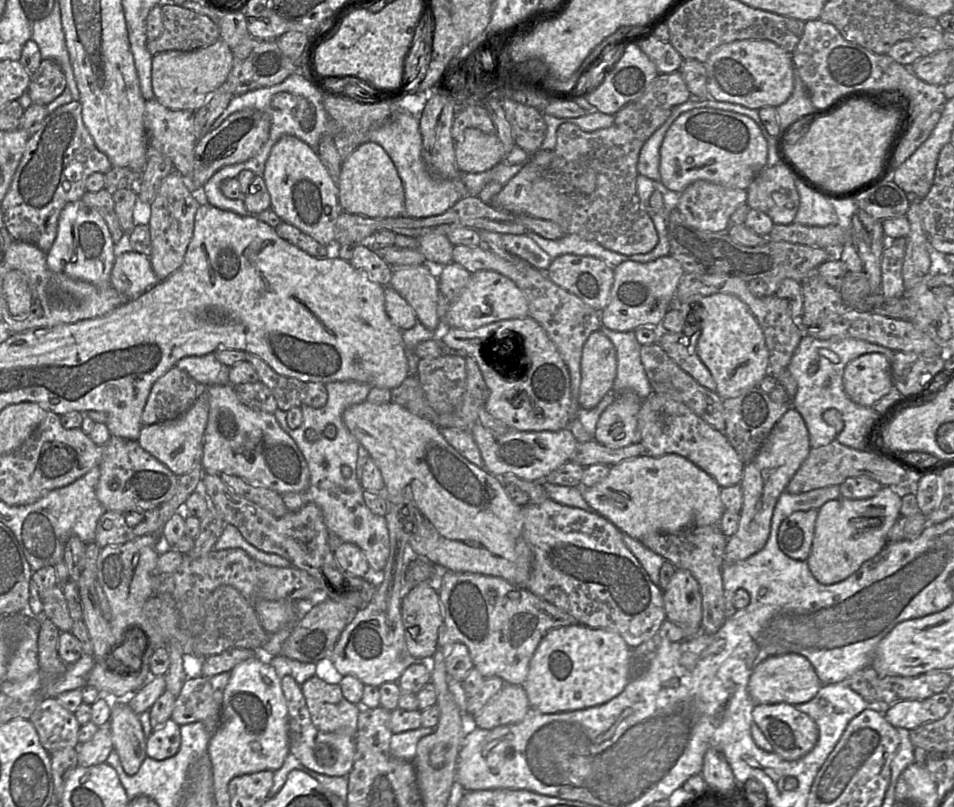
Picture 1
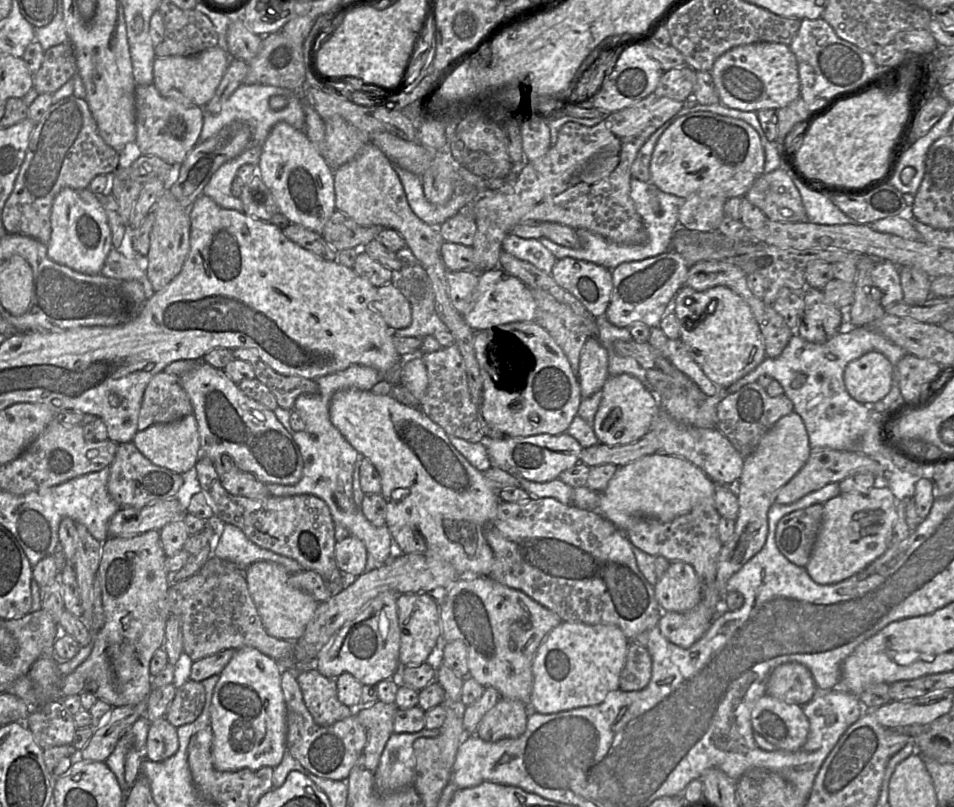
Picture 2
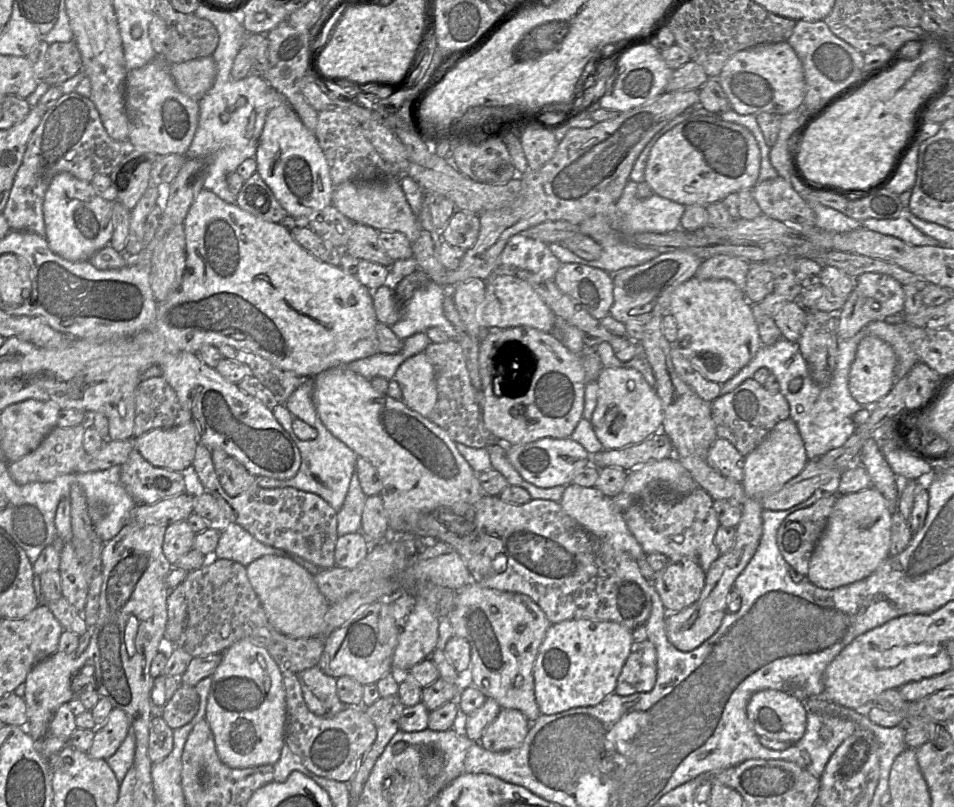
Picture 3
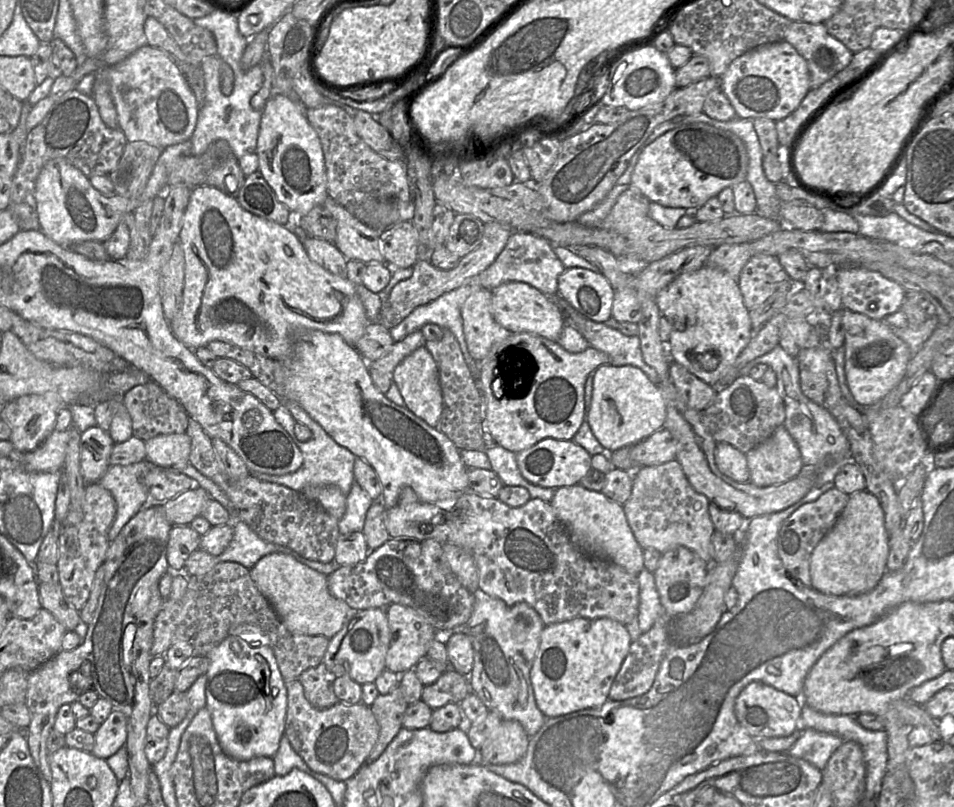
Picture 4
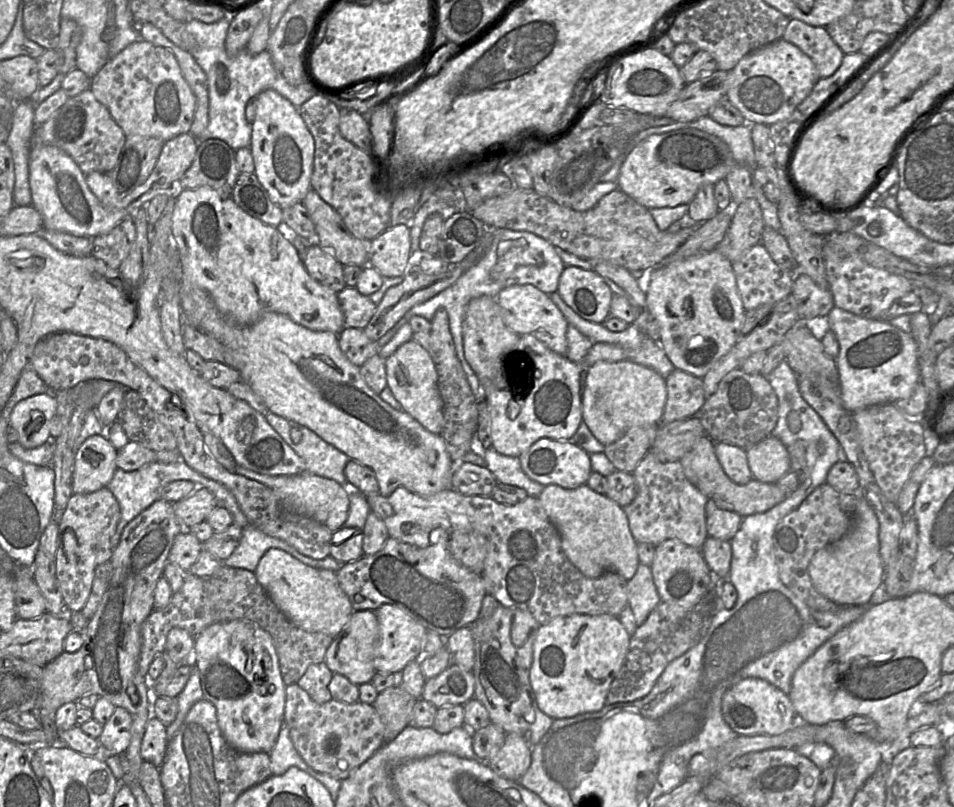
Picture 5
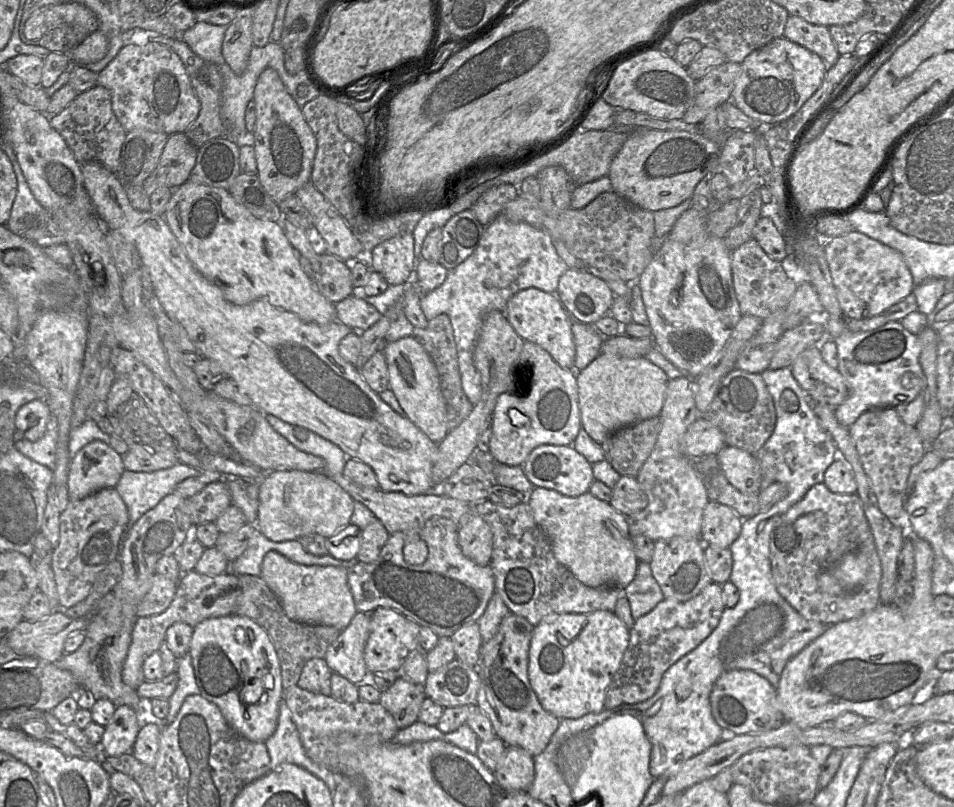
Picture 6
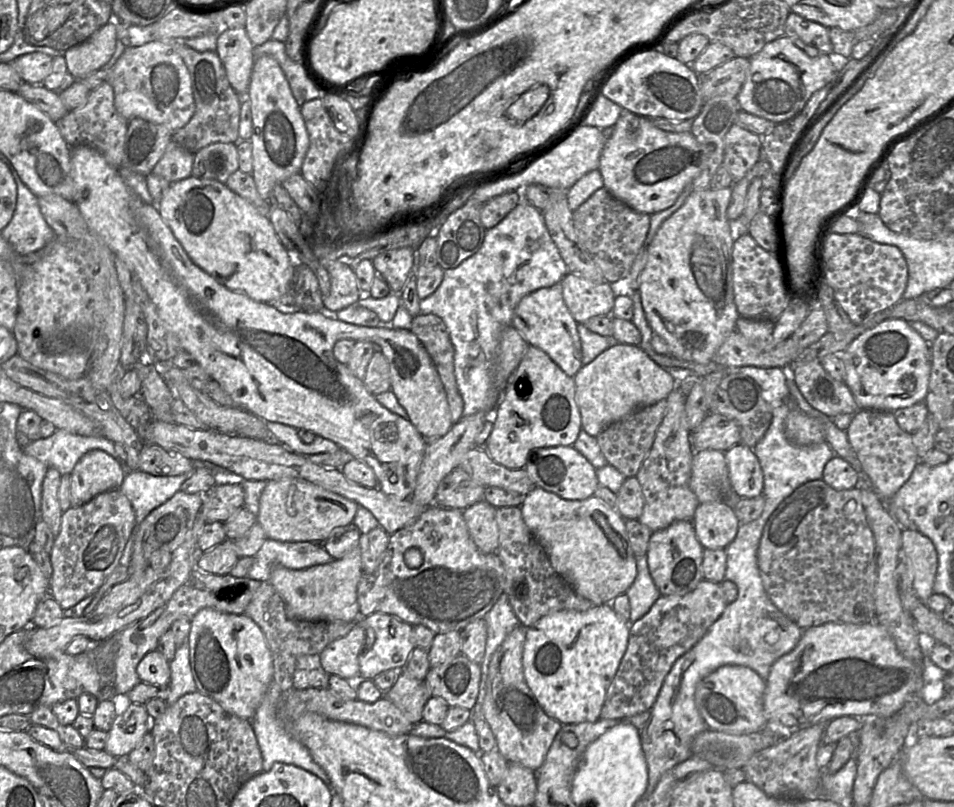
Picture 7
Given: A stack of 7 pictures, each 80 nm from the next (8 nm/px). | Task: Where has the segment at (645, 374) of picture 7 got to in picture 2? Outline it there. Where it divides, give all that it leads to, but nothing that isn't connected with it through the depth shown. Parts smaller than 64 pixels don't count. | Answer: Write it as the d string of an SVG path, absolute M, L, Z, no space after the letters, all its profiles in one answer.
M629 374L609 376L601 389L602 398L594 417L593 431L598 441L608 446L636 442L647 434L660 409L658 398Z

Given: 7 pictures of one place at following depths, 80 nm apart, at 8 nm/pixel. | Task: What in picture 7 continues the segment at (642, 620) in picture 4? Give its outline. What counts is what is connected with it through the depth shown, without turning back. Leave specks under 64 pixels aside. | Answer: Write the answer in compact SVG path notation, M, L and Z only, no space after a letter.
M647 555L636 557L637 576L625 593L630 601L630 623L641 619L662 595L655 585L648 568Z

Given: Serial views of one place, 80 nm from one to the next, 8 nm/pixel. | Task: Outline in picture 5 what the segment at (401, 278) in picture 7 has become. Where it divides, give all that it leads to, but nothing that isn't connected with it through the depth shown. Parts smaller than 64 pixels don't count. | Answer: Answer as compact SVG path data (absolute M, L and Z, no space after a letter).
M405 224L389 227L369 242L368 265L384 278L404 276L411 264L417 264L410 248L410 229Z

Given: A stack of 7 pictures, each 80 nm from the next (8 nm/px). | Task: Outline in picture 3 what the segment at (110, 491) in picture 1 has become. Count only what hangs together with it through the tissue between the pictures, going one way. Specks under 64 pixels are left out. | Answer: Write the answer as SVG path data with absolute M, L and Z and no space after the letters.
M134 449L121 468L121 481L137 503L152 504L185 492L182 472L156 467Z

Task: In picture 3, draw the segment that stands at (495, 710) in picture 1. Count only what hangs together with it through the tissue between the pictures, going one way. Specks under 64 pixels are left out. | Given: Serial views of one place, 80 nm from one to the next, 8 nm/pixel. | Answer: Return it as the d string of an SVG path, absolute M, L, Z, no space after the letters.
M502 709L496 719L487 727L480 745L490 752L504 752L519 748L531 723L516 709Z

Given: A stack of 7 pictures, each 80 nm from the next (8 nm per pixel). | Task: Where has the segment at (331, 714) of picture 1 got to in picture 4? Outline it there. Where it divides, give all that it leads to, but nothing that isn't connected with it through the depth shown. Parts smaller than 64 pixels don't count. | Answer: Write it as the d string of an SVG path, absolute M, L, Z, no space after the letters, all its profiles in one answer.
M321 663L301 673L298 681L302 684L305 697L312 706L317 709L328 709L339 702L333 689L336 677L324 663Z

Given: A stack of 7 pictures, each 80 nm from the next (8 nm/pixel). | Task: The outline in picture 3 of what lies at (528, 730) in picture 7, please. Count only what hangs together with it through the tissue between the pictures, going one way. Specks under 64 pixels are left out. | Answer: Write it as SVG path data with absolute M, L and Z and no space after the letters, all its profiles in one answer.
M473 582L456 592L454 608L447 618L448 623L451 634L464 638L471 650L470 667L460 674L460 688L474 685L486 698L494 699L502 709L516 709L522 712L532 724L541 715L535 700L534 664L545 635L553 624L539 605L524 594L498 591Z

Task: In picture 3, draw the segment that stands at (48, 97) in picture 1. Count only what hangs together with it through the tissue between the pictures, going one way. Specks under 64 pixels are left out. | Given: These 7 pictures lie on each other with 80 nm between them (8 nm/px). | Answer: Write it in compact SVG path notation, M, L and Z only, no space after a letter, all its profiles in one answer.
M75 41L54 42L46 52L42 81L49 86L61 85L81 69L81 55Z

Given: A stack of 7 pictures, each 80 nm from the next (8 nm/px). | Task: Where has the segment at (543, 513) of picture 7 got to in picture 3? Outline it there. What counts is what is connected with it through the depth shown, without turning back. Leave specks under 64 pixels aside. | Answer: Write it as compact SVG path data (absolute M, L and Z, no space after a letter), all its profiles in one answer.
M568 484L565 487L559 504L568 516L574 519L589 533L602 540L606 540L614 547L619 547L619 549L628 553L636 561L647 555L629 531L623 513L614 507L611 498L605 496L597 488Z

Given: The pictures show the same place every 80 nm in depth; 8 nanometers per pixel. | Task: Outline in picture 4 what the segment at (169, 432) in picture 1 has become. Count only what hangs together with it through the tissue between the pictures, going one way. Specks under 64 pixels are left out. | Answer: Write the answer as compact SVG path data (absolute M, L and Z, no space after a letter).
M185 433L157 435L145 441L146 459L158 467L183 467L189 463L191 439Z

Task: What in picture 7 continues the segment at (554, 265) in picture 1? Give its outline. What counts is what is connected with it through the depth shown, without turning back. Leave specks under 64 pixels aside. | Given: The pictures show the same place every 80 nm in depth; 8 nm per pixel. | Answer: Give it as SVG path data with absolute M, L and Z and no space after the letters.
M568 272L561 280L563 298L578 323L594 316L610 316L618 294L618 286L609 282L595 283Z

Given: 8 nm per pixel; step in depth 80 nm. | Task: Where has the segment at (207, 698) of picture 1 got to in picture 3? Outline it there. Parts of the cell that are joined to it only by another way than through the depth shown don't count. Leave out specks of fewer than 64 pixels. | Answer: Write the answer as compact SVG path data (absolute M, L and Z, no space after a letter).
M181 686L163 709L161 717L173 730L192 721L199 709L199 696L194 687Z

